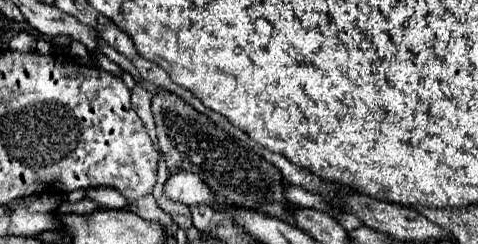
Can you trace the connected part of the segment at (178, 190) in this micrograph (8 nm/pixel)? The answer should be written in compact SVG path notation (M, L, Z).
M179 170L177 174L171 174L165 182L165 188L163 188L169 198L173 200L179 200L183 204L199 204L199 202L207 202L207 204L213 204L217 202L215 194L205 186L205 182L197 176L197 174L189 174L185 170Z

